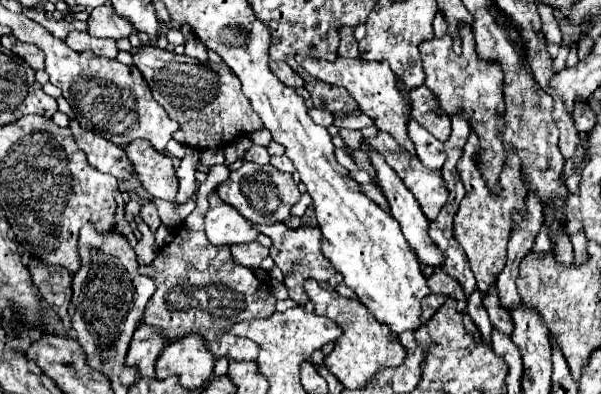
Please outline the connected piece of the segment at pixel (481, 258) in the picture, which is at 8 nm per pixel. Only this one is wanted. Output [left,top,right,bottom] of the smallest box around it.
[453,135,527,297]

